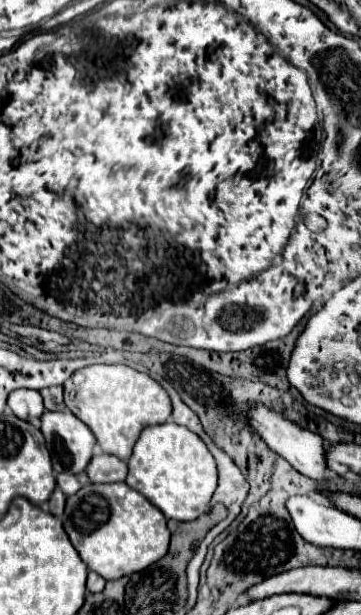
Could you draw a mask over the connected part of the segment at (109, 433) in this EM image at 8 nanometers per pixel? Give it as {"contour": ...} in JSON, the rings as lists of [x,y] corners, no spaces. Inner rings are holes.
{"contour":[[[90,365],[72,375],[64,383],[66,407],[84,421],[98,439],[104,453],[130,459],[134,443],[144,427],[162,425],[172,415],[172,401],[166,389],[150,375],[128,365]]]}

